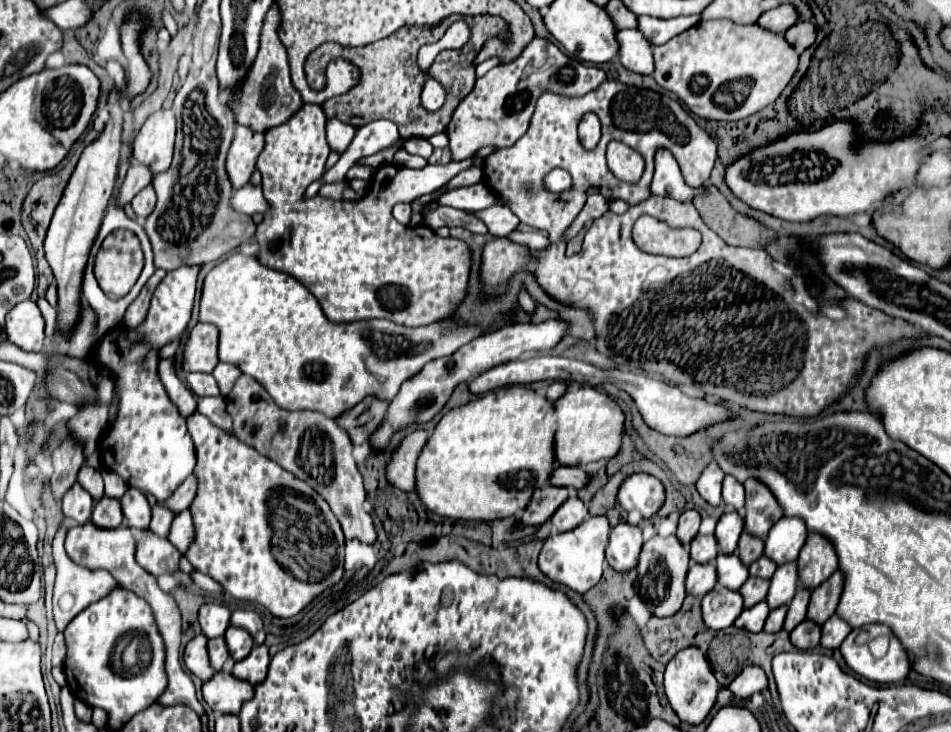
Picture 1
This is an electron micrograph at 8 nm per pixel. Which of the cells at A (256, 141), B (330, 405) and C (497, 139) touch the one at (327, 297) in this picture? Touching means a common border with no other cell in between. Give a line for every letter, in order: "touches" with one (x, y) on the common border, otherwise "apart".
A: touches (261, 151)
B: touches (324, 312)
C: touches (463, 159)

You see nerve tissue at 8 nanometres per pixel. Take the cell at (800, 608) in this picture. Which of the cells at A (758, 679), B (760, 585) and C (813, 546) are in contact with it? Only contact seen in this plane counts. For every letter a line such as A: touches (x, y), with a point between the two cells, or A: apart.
A: apart
B: apart
C: touches (806, 587)

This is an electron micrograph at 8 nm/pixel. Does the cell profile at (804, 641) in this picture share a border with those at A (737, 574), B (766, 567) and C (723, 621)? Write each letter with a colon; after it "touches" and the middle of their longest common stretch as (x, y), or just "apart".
A: apart
B: apart
C: apart

